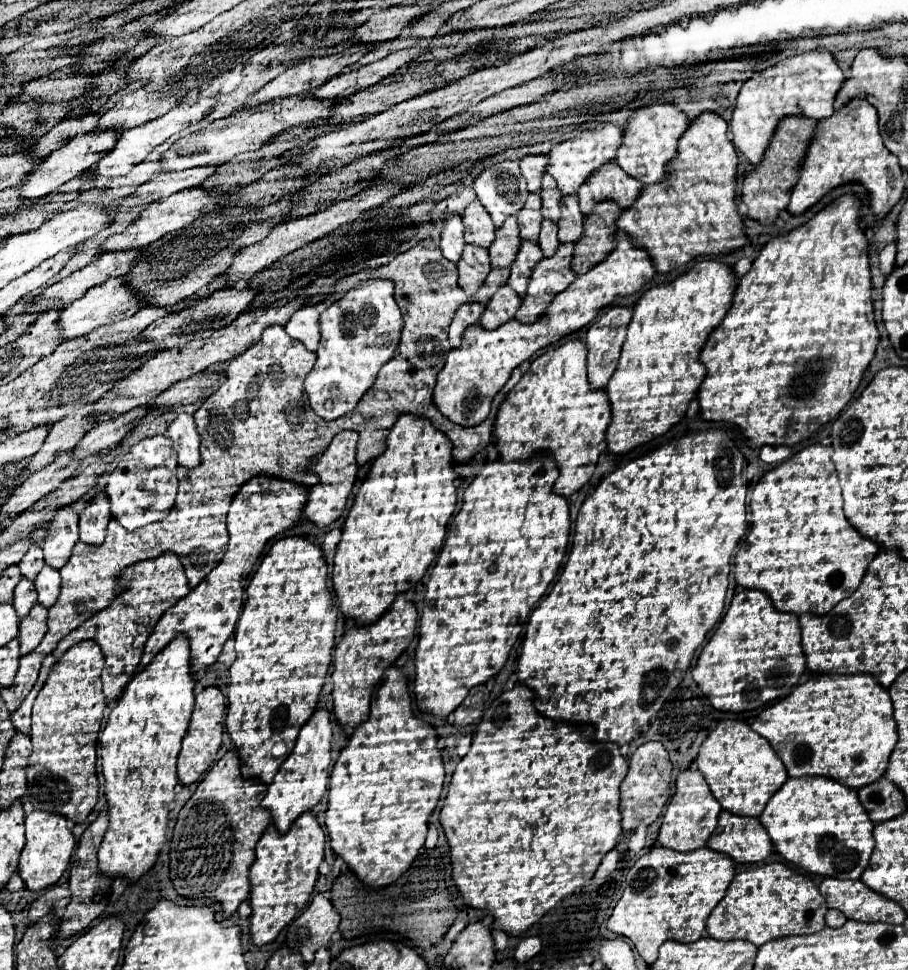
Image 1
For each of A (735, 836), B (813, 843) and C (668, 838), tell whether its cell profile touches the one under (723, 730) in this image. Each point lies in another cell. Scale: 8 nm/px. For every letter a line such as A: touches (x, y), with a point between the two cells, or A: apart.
A: touches (739, 814)
B: touches (772, 796)
C: touches (709, 788)

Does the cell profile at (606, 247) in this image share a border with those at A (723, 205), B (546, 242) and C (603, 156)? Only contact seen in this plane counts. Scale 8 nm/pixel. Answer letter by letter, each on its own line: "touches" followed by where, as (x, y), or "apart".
A: touches (618, 219)
B: apart
C: apart

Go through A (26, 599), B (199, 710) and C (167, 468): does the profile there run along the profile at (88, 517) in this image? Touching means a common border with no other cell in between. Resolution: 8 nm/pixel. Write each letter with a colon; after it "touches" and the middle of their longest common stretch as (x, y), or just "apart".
A: apart
B: apart
C: touches (108, 502)

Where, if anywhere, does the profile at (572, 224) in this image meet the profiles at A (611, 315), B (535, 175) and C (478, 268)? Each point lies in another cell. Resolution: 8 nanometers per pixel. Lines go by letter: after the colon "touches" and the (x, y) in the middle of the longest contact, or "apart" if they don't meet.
A: apart
B: apart
C: apart

